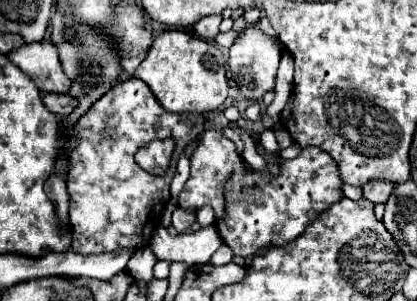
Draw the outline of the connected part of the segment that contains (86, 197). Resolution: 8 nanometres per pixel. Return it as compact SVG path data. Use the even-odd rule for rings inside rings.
M129 78L125 82L115 84L79 122L75 124L75 134L79 136L77 148L71 152L71 170L67 174L67 192L69 192L69 224L73 230L73 252L77 254L103 254L119 248L139 250L145 248L161 224L161 212L169 202L169 184L175 174L175 164L165 172L165 176L153 176L139 168L135 162L135 152L153 142L153 140L175 140L175 156L181 154L185 146L197 140L203 132L203 116L201 114L173 114L163 110L149 86L139 78Z

